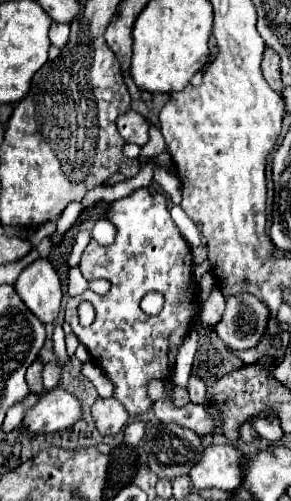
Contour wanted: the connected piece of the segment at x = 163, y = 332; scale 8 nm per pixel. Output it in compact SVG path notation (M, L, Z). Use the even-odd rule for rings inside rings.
M146 188L112 202L106 220L116 226L116 238L110 246L100 246L96 240L90 240L82 254L80 272L88 282L108 280L110 290L106 294L84 290L70 298L66 304L66 322L78 340L86 344L92 362L96 362L116 386L114 398L124 404L130 416L140 416L152 406L146 384L154 378L170 378L178 346L188 334L196 314L196 292L188 288L192 278L192 252L170 218L166 198L162 194L150 194ZM150 290L162 292L166 298L162 312L156 316L144 314L140 308L140 300ZM80 302L90 302L96 310L96 318L88 328L78 322Z

